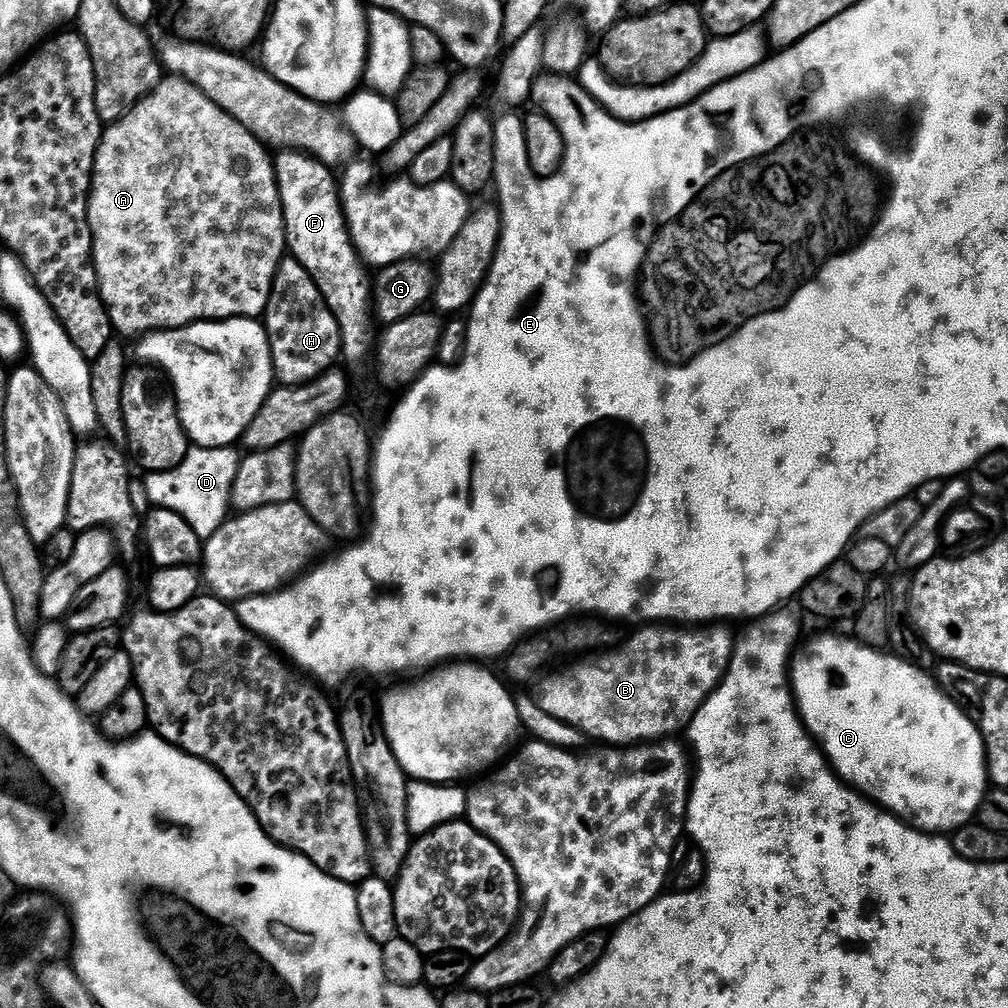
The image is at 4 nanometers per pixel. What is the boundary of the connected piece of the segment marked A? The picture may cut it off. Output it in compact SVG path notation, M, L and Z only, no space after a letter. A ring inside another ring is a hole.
M164 78L156 87L150 96L140 101L138 105L138 113L148 124L128 124L129 122L117 122L107 125L103 129L100 137L100 149L96 151L96 165L92 171L92 191L88 197L88 225L92 231L92 259L91 263L96 269L96 280L100 284L100 296L104 300L104 307L108 310L108 317L112 320L112 327L117 333L120 332L124 336L133 336L139 338L150 332L159 332L170 328L187 328L190 324L198 324L201 322L215 322L217 320L235 320L237 318L260 318L263 317L268 299L272 293L272 283L276 281L276 271L281 260L286 256L286 241L284 239L284 211L282 210L282 202L280 201L280 191L276 185L276 169L274 167L273 157L268 156L268 152L264 149L265 145L258 139L254 133L244 125L240 125L230 114L223 112L210 98L203 95L199 89L193 87L187 80L181 78ZM176 115L178 119L173 124L168 124L167 116Z

